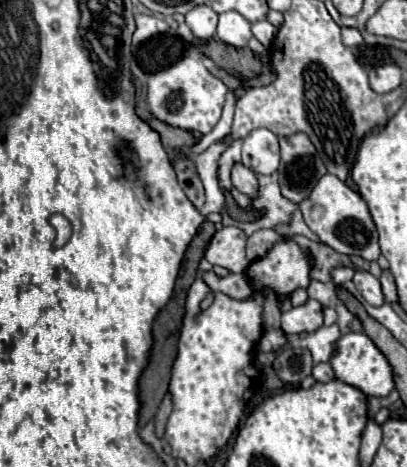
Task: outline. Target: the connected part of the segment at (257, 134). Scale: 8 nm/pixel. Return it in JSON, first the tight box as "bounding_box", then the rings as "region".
{"bounding_box":[242,129,280,175],"region":[[[254,129],[242,141],[242,163],[256,175],[272,175],[280,163],[278,137],[268,129]]]}

